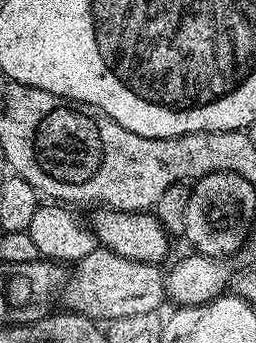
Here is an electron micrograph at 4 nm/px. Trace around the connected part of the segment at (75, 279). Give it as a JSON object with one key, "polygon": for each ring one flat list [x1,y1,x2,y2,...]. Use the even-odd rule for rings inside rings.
{"polygon":[[98,246,94,252,87,254,87,258,76,261,72,268,60,289,61,300,65,303,62,305,68,311,77,312,94,322,127,318,127,314,157,312,161,300,166,299,166,273,160,272,162,269,158,265,123,258,109,248]]}

